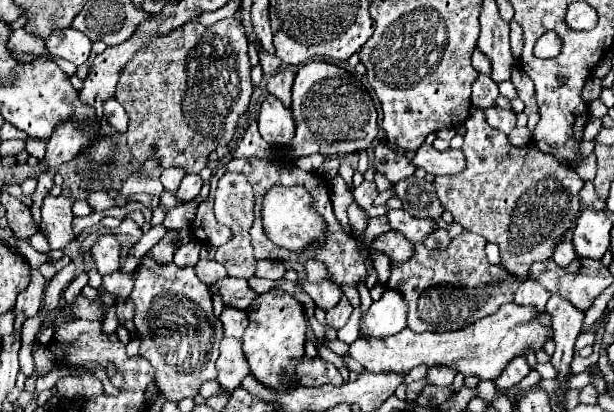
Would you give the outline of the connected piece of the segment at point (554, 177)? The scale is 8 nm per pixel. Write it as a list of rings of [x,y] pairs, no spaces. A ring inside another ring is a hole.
[[[475,107],[475,111],[469,115],[469,119],[465,121],[465,129],[467,131],[465,131],[463,155],[467,159],[467,167],[457,175],[435,177],[433,185],[437,197],[459,225],[463,225],[473,233],[483,235],[489,243],[497,243],[501,249],[501,265],[525,281],[529,267],[535,261],[551,259],[561,235],[565,235],[565,231],[575,227],[575,219],[581,213],[579,191],[583,187],[583,181],[573,169],[559,163],[553,155],[533,151],[535,149],[533,145],[513,147],[507,135],[501,135],[501,131],[485,123],[485,113],[481,111],[481,107]]]

